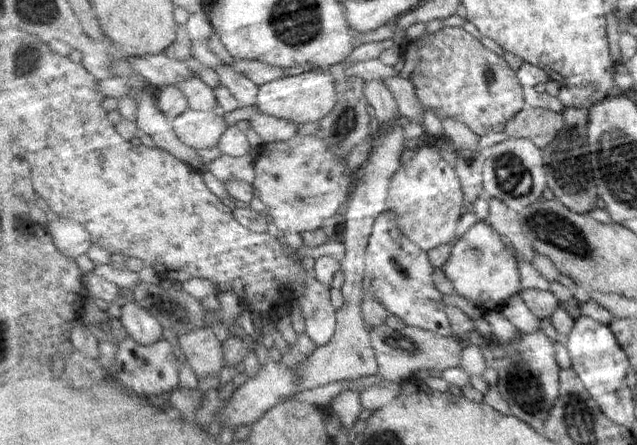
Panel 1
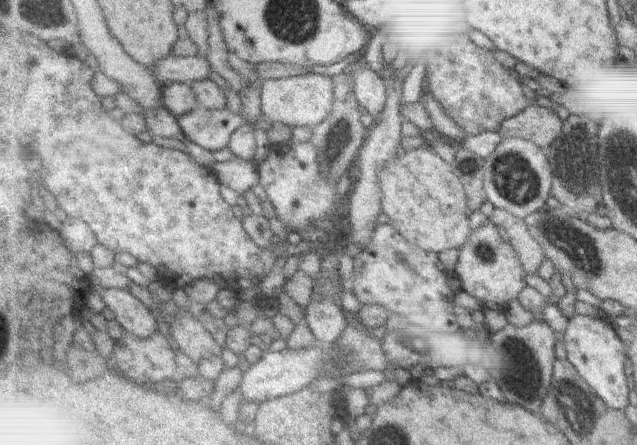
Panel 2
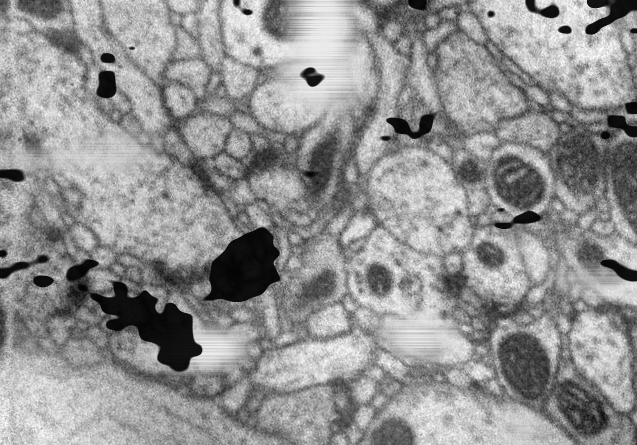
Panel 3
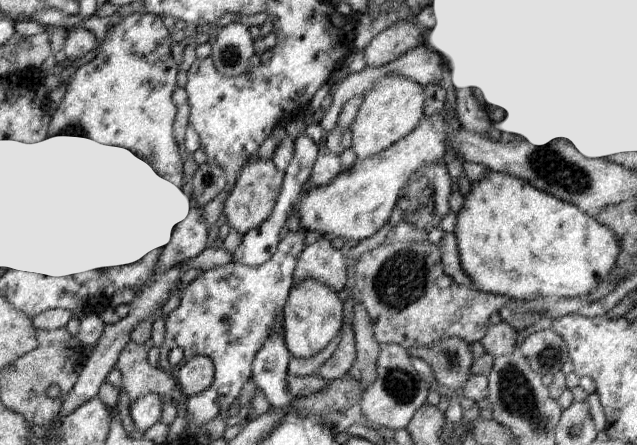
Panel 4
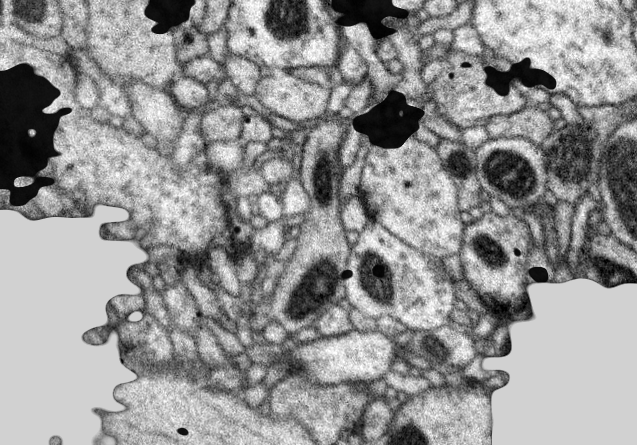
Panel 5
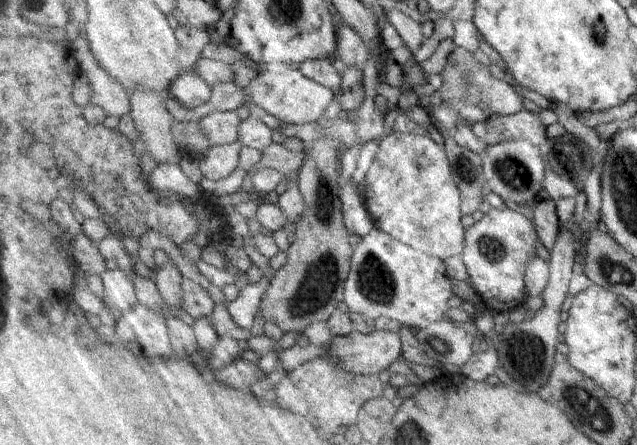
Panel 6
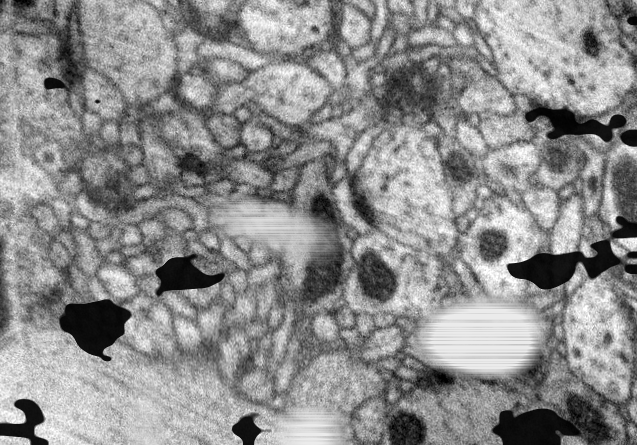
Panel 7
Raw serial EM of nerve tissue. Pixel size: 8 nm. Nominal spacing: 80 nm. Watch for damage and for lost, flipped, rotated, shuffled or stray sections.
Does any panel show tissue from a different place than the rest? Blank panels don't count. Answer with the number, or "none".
4

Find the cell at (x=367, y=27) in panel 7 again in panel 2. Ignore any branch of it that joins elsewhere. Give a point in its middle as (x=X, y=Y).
(x=371, y=90)

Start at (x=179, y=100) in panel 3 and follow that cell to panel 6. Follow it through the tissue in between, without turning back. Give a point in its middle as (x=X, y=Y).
(x=192, y=91)

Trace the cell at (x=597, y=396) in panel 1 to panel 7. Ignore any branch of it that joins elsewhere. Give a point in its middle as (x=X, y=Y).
(x=599, y=336)

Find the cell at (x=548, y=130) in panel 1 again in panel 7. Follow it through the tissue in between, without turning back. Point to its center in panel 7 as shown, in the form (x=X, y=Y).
(x=500, y=131)

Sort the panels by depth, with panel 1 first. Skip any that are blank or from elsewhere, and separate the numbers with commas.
1, 2, 3, 5, 6, 7

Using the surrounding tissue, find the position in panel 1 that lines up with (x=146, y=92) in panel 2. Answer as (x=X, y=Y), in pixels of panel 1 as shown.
(x=141, y=94)

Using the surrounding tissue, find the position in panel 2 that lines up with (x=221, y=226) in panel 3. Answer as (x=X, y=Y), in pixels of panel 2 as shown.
(x=224, y=224)

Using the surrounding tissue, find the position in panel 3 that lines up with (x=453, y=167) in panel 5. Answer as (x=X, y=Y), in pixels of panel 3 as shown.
(x=462, y=176)

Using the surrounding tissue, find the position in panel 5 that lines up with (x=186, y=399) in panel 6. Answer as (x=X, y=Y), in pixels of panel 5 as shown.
(x=187, y=399)

